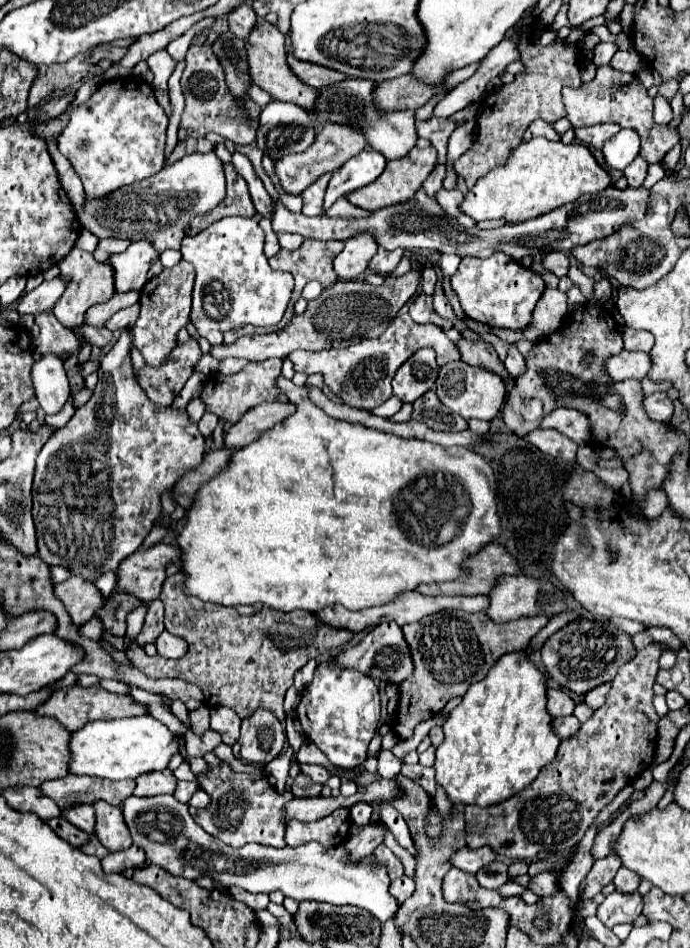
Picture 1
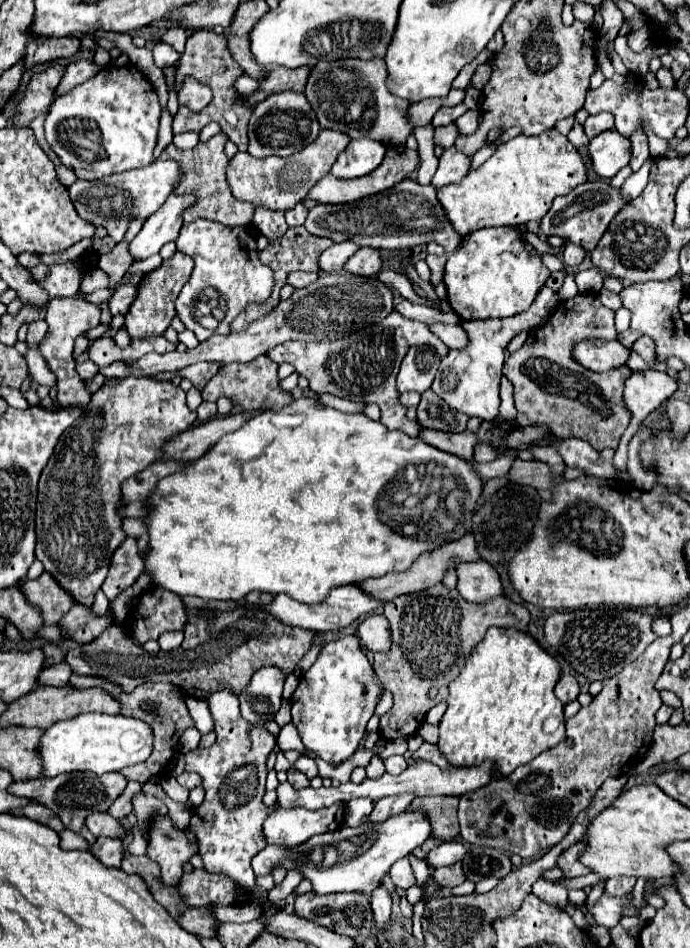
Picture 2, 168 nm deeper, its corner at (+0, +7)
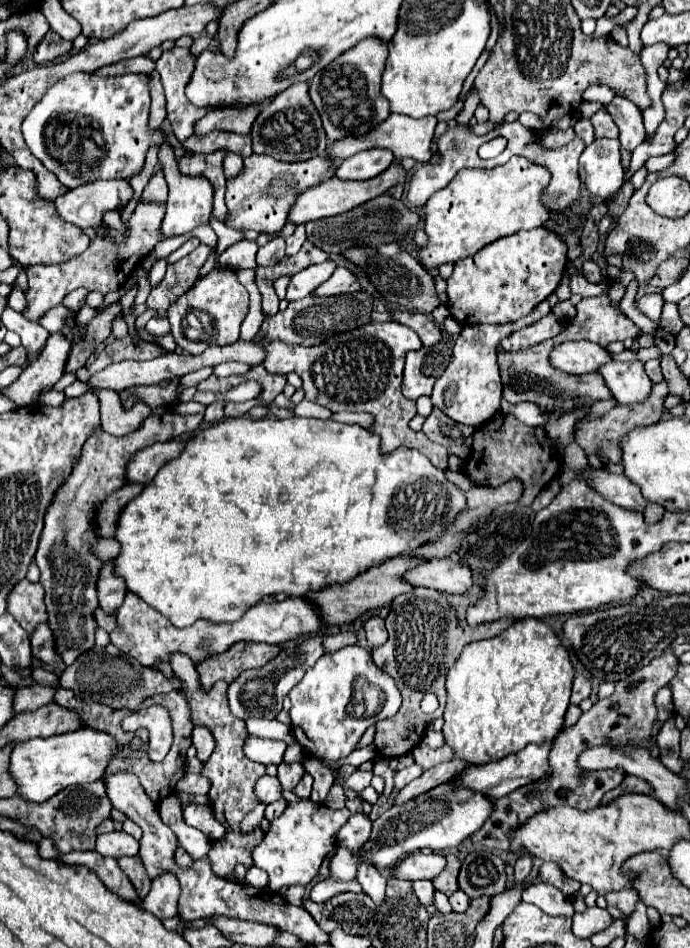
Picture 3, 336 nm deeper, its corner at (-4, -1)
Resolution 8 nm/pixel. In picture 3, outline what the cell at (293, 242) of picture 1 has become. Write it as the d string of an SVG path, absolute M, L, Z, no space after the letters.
M274 238L272 242L268 242L266 246L262 246L256 254L256 264L258 266L272 266L276 262L280 262L284 258L286 252L286 240L284 238Z

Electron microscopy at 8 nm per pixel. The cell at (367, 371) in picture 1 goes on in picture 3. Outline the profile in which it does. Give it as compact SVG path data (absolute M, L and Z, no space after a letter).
M372 322L356 328L354 332L338 334L332 340L312 348L270 342L266 344L266 360L262 366L268 372L278 374L296 372L304 382L306 400L326 406L332 412L348 410L374 414L376 422L370 430L382 436L382 452L388 454L400 446L416 448L428 456L434 466L446 468L448 450L428 440L424 432L414 432L408 426L408 422L416 416L416 404L402 396L402 370L406 352L418 348L422 348L422 342L412 328L398 322Z

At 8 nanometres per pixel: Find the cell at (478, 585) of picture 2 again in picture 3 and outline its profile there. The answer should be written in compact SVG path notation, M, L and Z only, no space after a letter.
M432 558L426 564L406 572L404 578L414 586L426 586L446 594L466 594L474 586L470 566L454 564L450 558Z

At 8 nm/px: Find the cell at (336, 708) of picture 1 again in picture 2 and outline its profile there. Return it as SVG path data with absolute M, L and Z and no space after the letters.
M344 636L336 642L328 642L320 650L318 660L302 674L290 700L292 724L298 728L298 734L308 750L336 766L350 758L360 746L366 722L374 714L382 694L384 686L360 648L360 640L356 636Z

